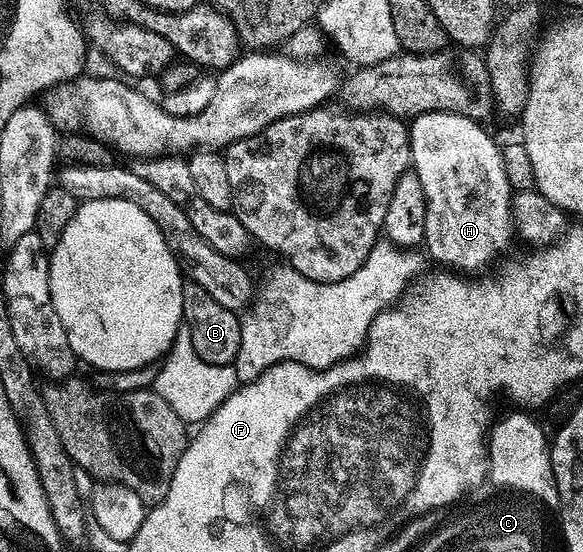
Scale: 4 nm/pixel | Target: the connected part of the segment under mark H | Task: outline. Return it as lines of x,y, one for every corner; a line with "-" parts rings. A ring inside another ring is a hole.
424,113
412,118
409,125
409,156
411,158
411,169
419,175
419,183
423,183
423,195
427,199
427,219
425,220
424,248
429,248
429,253
438,261
438,266
448,267
453,271
469,271
465,269
477,269
485,265
496,253
501,253
509,245
509,233
511,237
511,190
507,183
507,173
503,171
501,159
502,146
496,145
489,138
486,126
479,121
472,121
458,113

